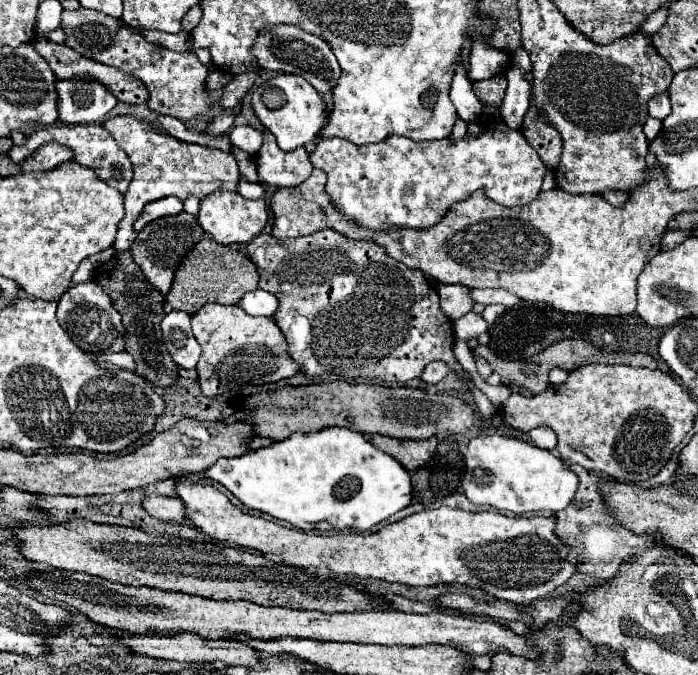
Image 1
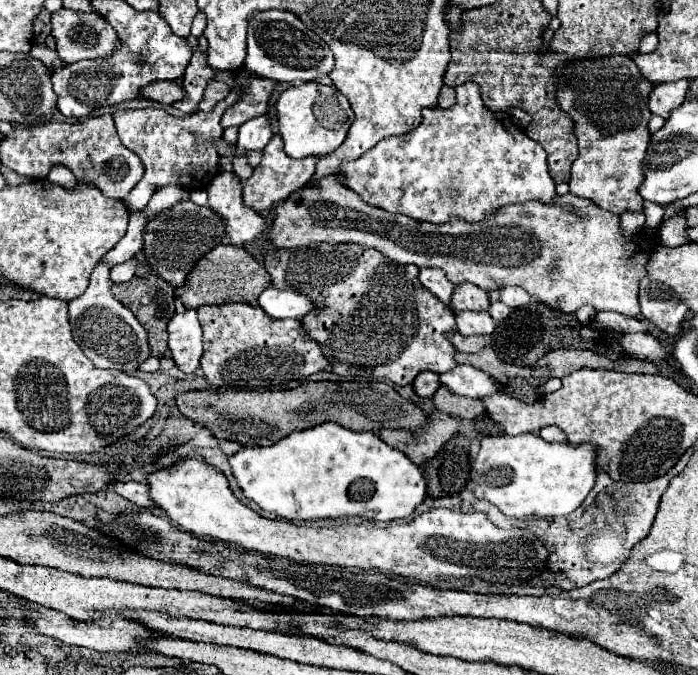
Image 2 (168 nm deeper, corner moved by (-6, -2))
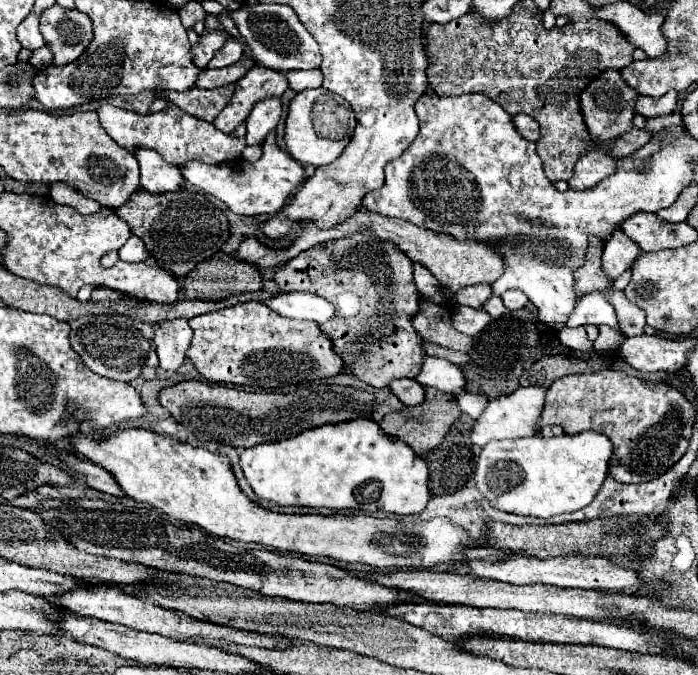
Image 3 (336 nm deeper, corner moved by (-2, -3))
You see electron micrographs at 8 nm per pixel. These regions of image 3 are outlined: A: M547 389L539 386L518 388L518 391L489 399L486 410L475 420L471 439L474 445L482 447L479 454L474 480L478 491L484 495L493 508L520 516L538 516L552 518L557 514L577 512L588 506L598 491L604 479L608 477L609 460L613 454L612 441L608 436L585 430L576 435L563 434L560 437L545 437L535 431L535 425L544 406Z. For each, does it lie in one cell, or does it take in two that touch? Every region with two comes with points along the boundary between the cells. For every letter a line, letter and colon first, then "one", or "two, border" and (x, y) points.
A: two, border (535, 431), (532, 435), (528, 436), (492, 439), (482, 447)

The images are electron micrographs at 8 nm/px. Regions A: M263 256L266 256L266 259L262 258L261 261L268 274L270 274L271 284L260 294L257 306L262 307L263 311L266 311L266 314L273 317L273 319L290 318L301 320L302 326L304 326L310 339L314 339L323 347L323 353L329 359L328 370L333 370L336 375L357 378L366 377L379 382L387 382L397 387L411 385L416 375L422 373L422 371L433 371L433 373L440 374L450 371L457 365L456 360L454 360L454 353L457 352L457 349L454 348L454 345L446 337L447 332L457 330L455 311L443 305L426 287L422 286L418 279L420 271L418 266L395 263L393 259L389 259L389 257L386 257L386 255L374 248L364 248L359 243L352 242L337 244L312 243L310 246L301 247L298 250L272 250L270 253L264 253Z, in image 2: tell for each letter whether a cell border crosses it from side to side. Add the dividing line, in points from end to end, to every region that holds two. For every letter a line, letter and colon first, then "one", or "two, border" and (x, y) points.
A: two, border (270, 284), (278, 288), (305, 292), (316, 303), (316, 309), (301, 320)

